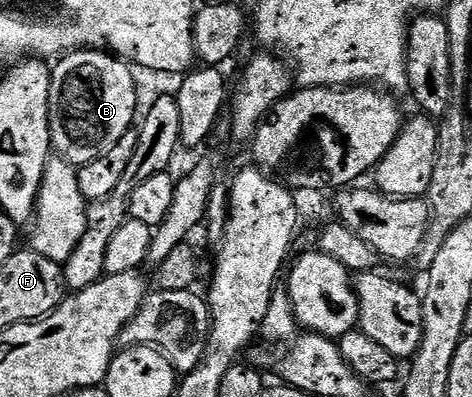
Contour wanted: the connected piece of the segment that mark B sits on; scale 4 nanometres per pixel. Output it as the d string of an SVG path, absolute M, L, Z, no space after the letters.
M105 50L67 52L52 65L49 138L60 159L74 166L90 164L131 131L138 119L137 80L132 71L126 61Z

